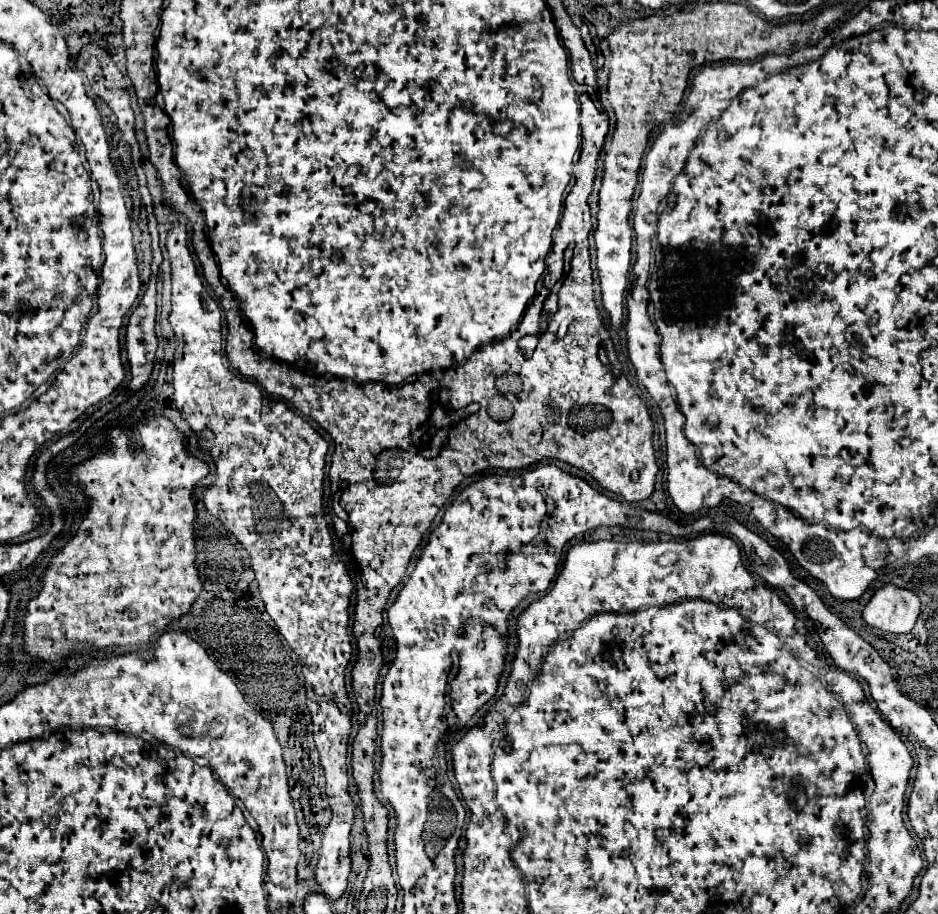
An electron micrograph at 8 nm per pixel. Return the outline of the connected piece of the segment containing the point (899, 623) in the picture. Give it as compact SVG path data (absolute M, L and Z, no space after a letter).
M883 585L863 609L863 619L869 627L889 633L909 633L919 617L919 597L897 585Z

